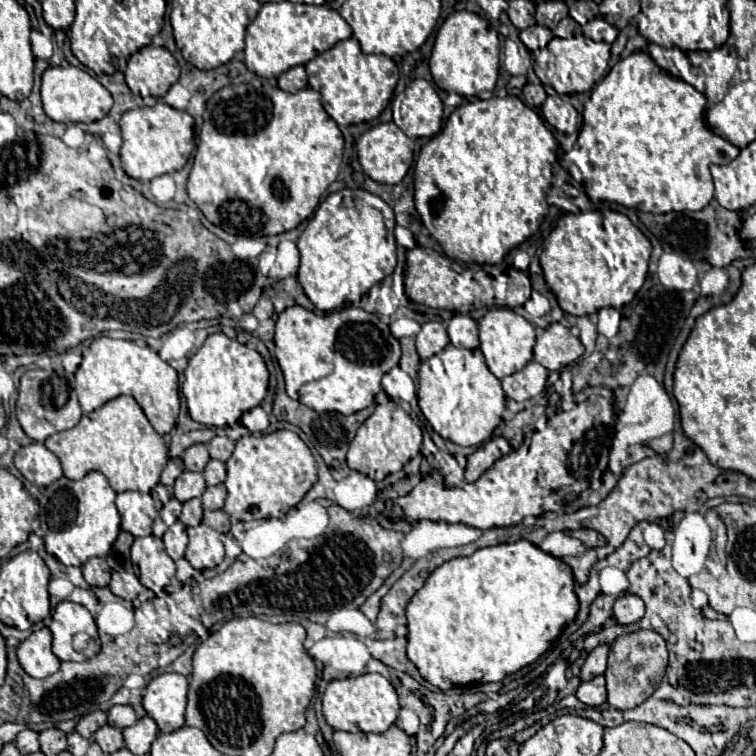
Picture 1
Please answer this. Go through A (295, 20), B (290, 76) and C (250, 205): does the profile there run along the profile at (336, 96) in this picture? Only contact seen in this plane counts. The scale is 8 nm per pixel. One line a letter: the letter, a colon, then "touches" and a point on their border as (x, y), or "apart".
A: touches (327, 49)
B: touches (306, 75)
C: touches (324, 108)

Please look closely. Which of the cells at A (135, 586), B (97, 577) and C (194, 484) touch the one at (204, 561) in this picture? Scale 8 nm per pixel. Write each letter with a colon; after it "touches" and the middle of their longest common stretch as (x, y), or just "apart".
A: apart
B: apart
C: apart

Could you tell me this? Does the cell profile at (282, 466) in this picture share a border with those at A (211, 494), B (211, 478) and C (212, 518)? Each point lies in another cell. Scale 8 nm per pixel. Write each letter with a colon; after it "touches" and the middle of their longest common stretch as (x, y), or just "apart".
A: touches (226, 495)
B: touches (226, 472)
C: touches (228, 514)

